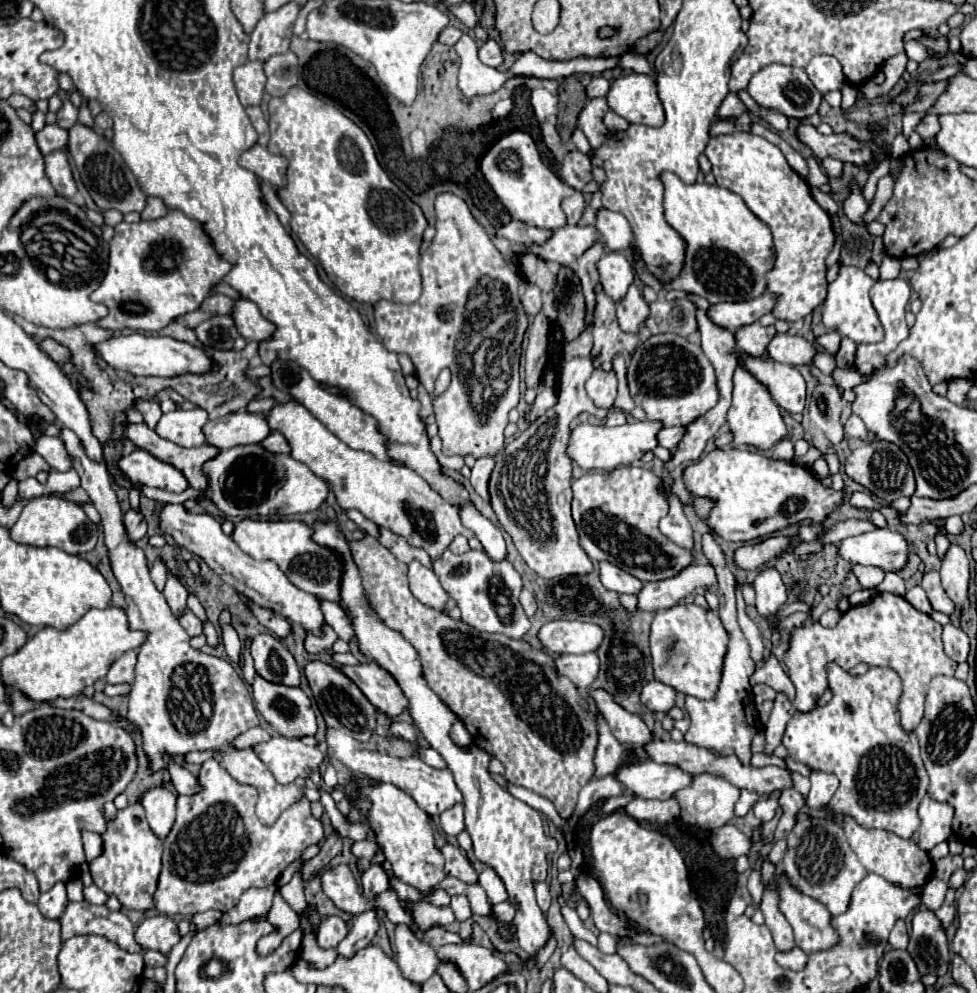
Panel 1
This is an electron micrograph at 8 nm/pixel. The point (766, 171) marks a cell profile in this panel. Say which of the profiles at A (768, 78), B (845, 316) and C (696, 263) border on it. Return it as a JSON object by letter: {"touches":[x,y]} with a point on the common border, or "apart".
{"A":"apart","B":{"touches":[826,294]},"C":{"touches":[761,222]}}

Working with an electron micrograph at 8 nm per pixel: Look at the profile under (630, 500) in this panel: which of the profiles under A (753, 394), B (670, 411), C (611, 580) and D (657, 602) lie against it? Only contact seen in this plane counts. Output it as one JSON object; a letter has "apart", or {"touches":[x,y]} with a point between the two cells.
{"A":"apart","B":"apart","C":{"touches":[622,569]},"D":{"touches":[669,577]}}

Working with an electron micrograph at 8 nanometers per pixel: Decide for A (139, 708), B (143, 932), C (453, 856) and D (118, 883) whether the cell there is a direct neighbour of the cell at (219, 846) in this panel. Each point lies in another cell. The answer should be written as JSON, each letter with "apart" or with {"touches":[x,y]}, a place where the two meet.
{"A":{"touches":[257,794]},"B":{"touches":[165,914]},"C":"apart","D":{"touches":[158,876]}}

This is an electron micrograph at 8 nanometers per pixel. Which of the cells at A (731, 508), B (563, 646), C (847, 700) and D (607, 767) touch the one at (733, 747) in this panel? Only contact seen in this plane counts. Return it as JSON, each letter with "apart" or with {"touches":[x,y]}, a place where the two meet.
{"A":{"touches":[713,535]},"B":"apart","C":"apart","D":"apart"}

